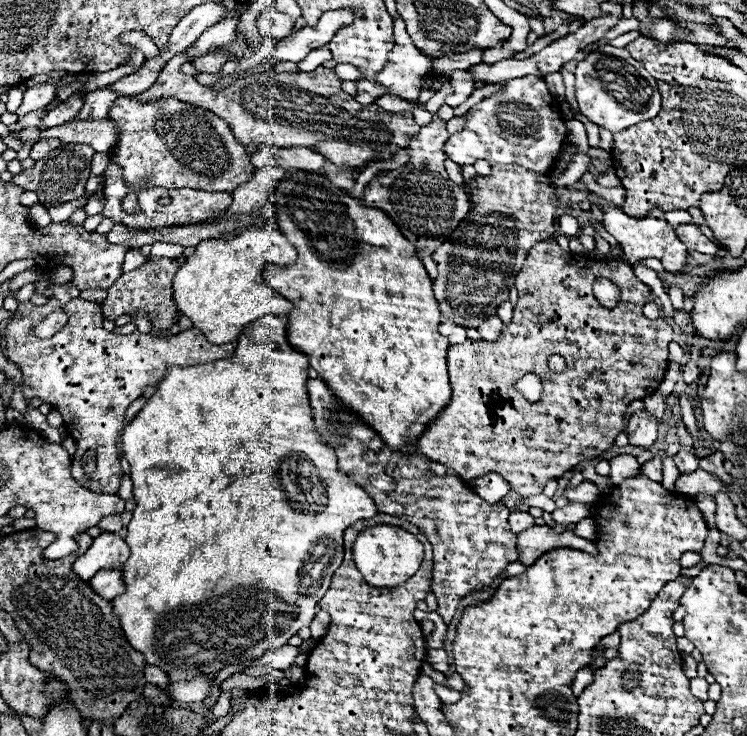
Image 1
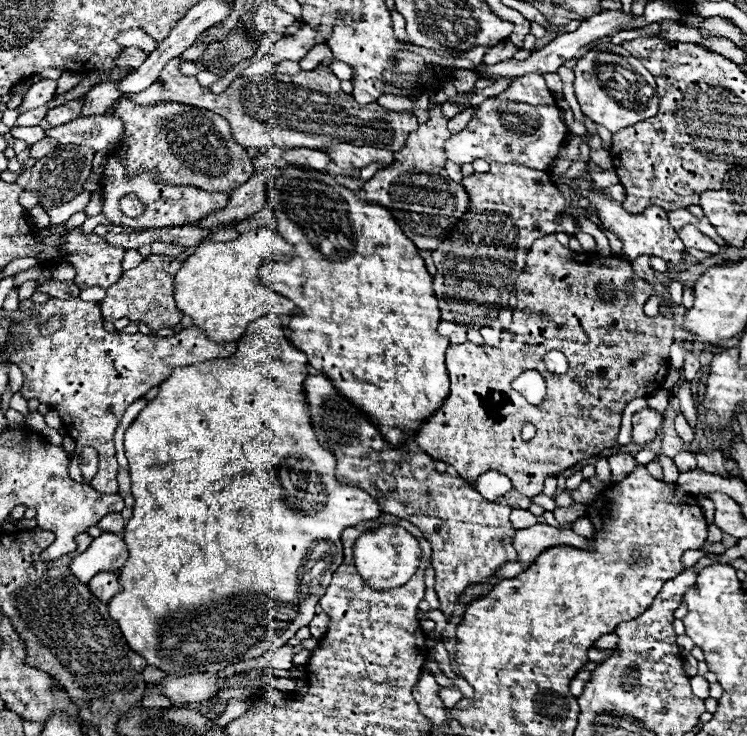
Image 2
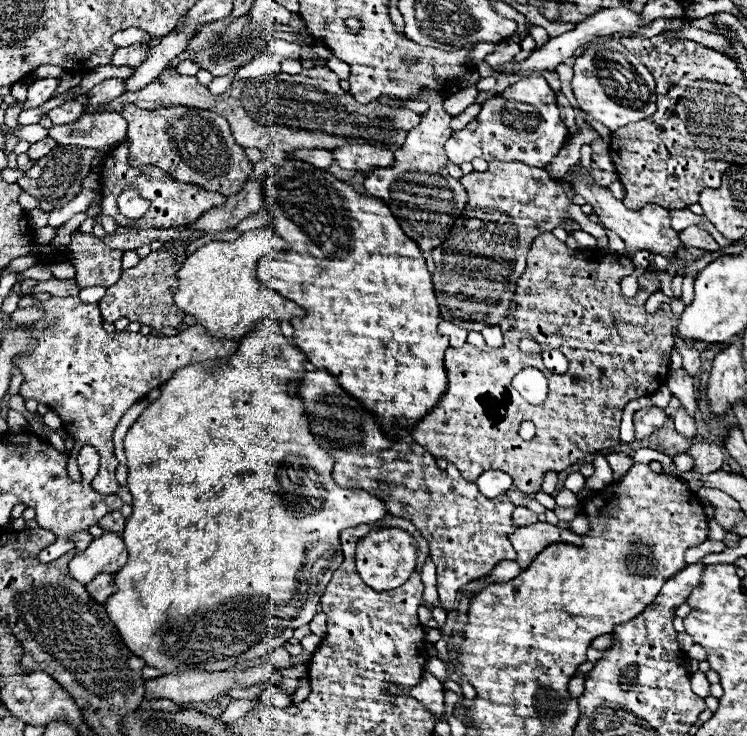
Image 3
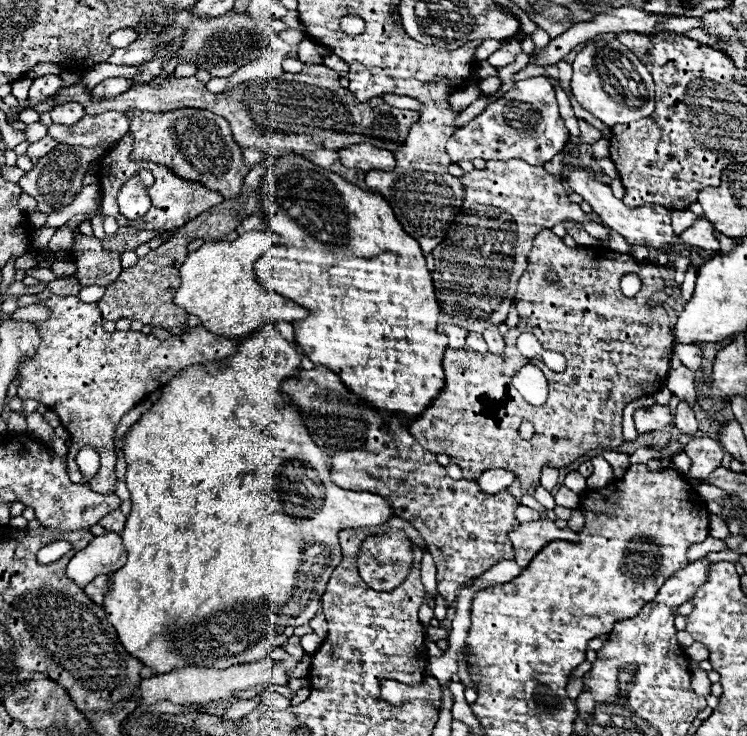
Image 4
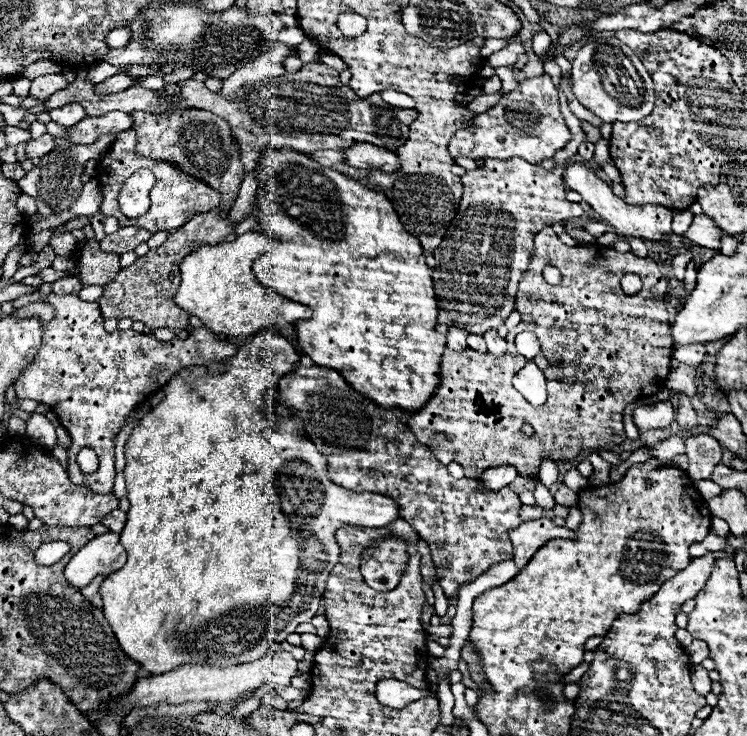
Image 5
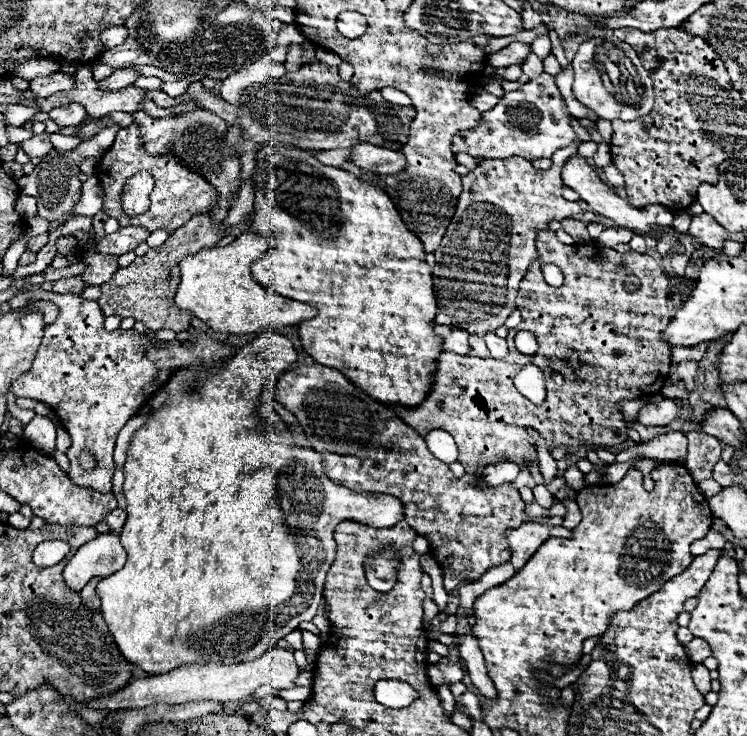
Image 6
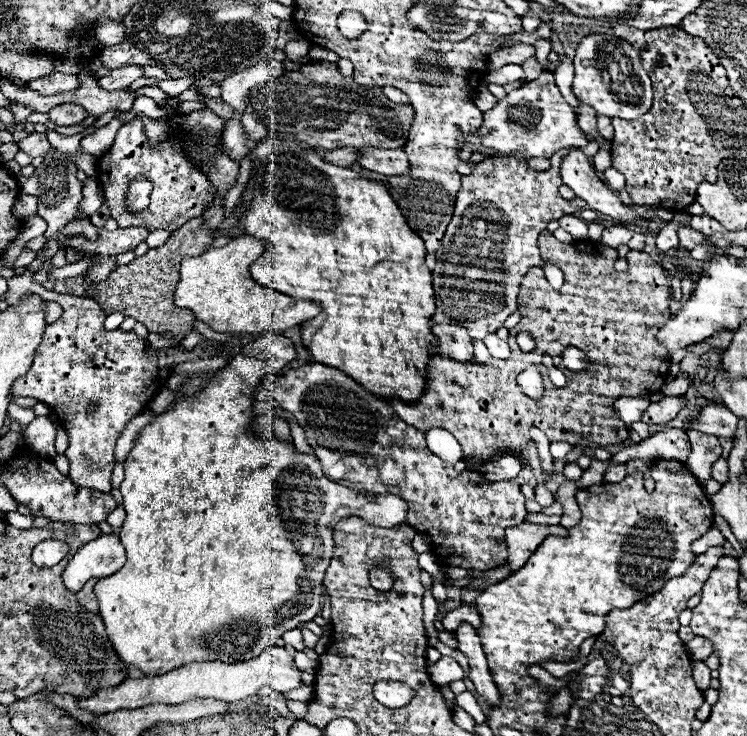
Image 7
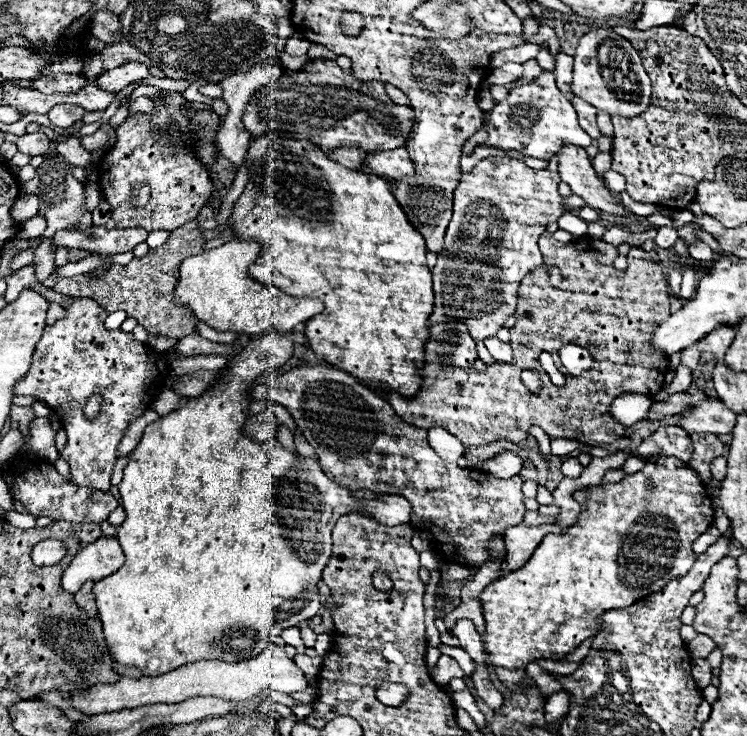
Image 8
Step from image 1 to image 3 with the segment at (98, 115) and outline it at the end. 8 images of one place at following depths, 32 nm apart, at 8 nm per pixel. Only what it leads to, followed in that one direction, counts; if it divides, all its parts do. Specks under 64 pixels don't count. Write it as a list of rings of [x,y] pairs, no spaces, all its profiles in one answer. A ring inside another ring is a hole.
[[[108,78],[100,84],[96,84],[90,92],[88,92],[88,104],[84,106],[86,112],[94,112],[100,106],[116,100],[118,96],[124,94],[124,80],[120,78]]]

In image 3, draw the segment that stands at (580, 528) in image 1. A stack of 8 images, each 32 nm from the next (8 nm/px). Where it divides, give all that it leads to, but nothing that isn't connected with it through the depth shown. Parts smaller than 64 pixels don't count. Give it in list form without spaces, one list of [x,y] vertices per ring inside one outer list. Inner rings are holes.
[[[578,514],[572,522],[570,529],[578,535],[584,535],[589,531],[589,522],[584,514]]]

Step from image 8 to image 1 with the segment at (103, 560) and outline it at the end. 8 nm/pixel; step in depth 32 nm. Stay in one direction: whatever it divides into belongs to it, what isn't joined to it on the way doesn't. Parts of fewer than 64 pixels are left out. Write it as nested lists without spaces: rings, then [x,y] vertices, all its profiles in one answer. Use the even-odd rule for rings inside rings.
[[[102,532],[94,538],[90,550],[74,562],[74,572],[82,576],[82,580],[90,580],[102,568],[122,566],[128,560],[128,556],[130,548],[120,536],[112,532]]]

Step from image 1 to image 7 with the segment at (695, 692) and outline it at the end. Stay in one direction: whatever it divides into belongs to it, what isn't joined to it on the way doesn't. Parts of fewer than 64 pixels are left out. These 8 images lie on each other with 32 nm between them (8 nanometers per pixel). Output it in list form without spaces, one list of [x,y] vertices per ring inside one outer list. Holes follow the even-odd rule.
[[[694,662],[694,668],[692,668],[692,676],[694,676],[694,682],[696,686],[706,692],[710,688],[710,668],[704,664],[704,662]]]

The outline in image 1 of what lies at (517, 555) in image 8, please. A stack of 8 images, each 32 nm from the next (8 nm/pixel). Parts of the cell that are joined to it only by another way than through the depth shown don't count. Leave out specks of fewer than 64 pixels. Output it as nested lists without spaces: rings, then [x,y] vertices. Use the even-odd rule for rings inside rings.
[[[532,526],[518,534],[518,554],[524,566],[534,564],[544,552],[550,552],[556,548],[574,548],[574,550],[588,552],[592,556],[598,552],[592,540],[576,536],[572,530],[556,532],[554,528],[548,528],[548,526]]]

